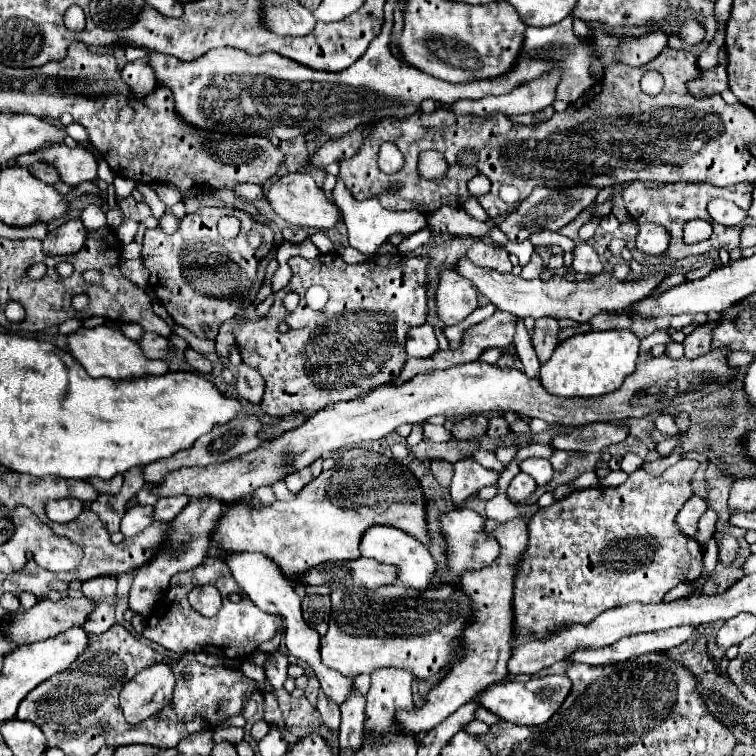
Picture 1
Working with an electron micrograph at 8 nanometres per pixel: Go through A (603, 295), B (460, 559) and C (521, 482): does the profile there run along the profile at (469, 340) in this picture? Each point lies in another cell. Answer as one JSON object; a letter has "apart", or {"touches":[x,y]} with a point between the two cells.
{"A":{"touches":[509,312]},"B":"apart","C":"apart"}

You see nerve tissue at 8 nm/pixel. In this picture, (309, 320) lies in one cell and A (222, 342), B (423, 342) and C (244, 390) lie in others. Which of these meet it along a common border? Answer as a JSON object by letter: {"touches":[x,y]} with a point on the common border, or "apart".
{"A":{"touches":[234,327]},"B":{"touches":[406,337]},"C":{"touches":[261,377]}}

